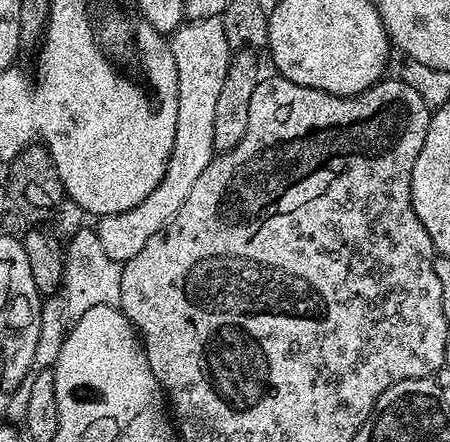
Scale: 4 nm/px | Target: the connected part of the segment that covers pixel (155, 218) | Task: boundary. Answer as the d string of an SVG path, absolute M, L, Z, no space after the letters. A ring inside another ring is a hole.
M222 16L188 20L170 34L169 48L173 55L173 63L177 63L177 135L173 139L173 151L169 155L169 163L161 183L157 183L157 187L153 187L153 191L145 195L145 199L141 199L137 207L129 211L121 211L117 215L98 218L94 222L93 228L97 239L101 239L101 247L105 247L109 259L120 263L133 259L133 255L137 255L137 251L145 247L148 239L152 235L157 235L157 231L166 227L173 219L173 215L181 211L181 203L185 203L189 191L193 191L193 183L197 183L201 171L205 171L205 167L209 167L211 158L216 156L217 150L213 143L213 110L217 108L217 98L222 85L225 84L225 75L233 52L233 46L227 37L230 37L229 31L223 26Z

